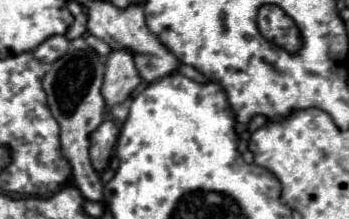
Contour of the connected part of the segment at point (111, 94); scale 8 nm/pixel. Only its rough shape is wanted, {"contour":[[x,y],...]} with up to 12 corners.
{"contour":[[111,52],[101,96],[107,112],[139,86],[133,56]]}

